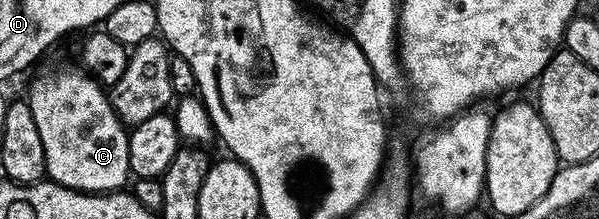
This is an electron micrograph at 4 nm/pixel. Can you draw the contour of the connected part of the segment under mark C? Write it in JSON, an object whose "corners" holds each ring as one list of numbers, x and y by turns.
{"corners":[[81,67,54,68,38,76,30,84,28,103,32,118,36,118,36,130,40,130,40,142,44,142,46,176,51,181,77,192,117,192,127,187,132,173,128,162,127,125,114,112,107,89]]}

